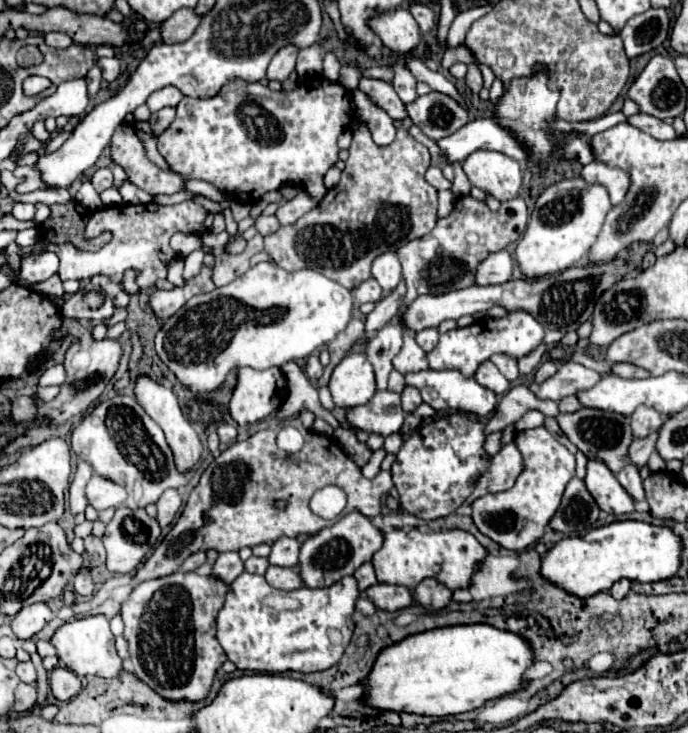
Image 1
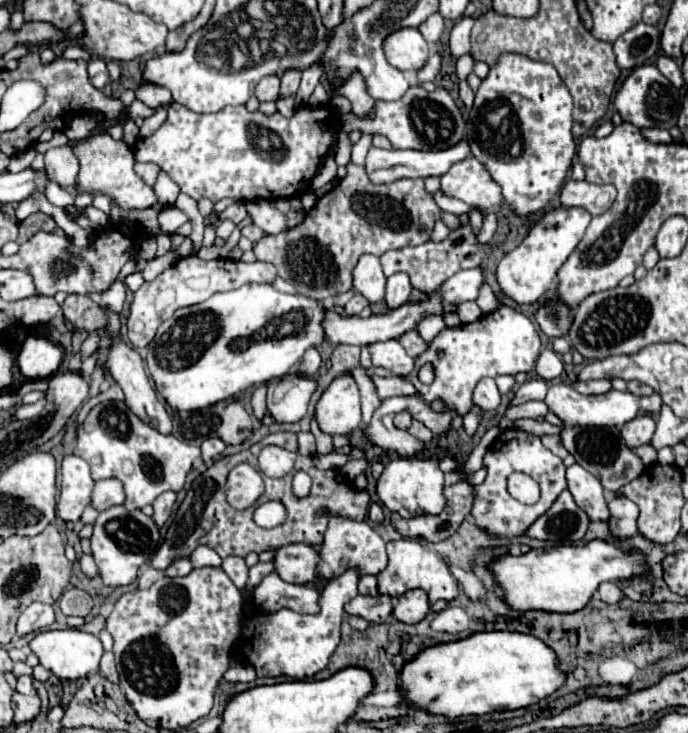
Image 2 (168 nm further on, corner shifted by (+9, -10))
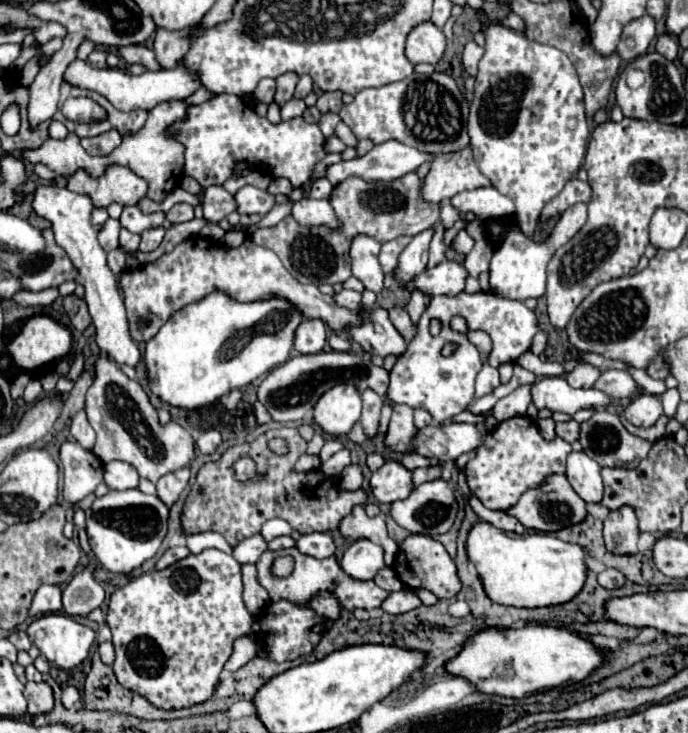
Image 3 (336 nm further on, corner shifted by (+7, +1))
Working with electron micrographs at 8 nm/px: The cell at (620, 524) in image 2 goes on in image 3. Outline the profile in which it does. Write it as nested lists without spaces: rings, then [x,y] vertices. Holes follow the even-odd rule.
[[[630,506],[612,510],[604,520],[604,542],[612,554],[636,554],[638,534],[636,512]]]

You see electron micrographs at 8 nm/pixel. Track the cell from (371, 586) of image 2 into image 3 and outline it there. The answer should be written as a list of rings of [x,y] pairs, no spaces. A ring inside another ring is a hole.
[[[382,568],[376,576],[374,576],[374,582],[386,590],[386,592],[394,592],[394,590],[402,590],[404,584],[400,584],[400,580],[396,580],[396,574],[392,568]]]

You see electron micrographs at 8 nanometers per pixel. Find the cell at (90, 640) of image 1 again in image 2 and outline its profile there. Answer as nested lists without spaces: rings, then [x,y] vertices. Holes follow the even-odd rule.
[[[72,627],[70,629],[38,633],[28,647],[40,659],[42,667],[52,671],[62,681],[76,681],[80,677],[86,677],[90,671],[98,671],[98,663],[100,663],[100,657],[104,653],[102,643],[96,635],[84,633],[84,631],[72,629]]]

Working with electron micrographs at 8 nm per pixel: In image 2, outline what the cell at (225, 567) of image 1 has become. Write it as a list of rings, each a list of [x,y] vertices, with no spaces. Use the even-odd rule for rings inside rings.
[[[226,557],[224,563],[222,563],[222,569],[226,571],[226,575],[234,581],[234,585],[238,589],[244,589],[246,583],[248,583],[248,565],[244,561],[244,557]]]

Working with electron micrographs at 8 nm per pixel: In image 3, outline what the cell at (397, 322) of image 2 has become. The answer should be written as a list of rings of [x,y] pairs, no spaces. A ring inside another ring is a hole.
[[[200,236],[188,238],[186,242],[180,242],[170,254],[160,256],[156,262],[150,262],[138,270],[126,270],[122,274],[120,286],[124,290],[124,304],[126,304],[128,322],[130,322],[130,336],[136,342],[148,342],[160,330],[160,326],[172,316],[172,312],[180,310],[184,304],[190,304],[192,300],[200,300],[200,298],[208,296],[216,288],[220,288],[222,292],[228,292],[228,296],[232,296],[236,300],[260,300],[260,296],[268,296],[268,292],[276,292],[276,296],[288,296],[288,300],[292,300],[292,304],[296,304],[300,308],[300,312],[304,312],[306,318],[318,318],[324,324],[328,324],[334,332],[342,332],[342,330],[348,330],[352,326],[362,324],[362,310],[342,308],[334,302],[332,296],[322,294],[318,290],[318,286],[300,284],[284,268],[284,264],[280,262],[276,252],[272,252],[270,248],[256,246],[252,240],[246,240],[240,248],[226,248],[226,246],[216,248],[216,244],[210,244],[208,240],[204,240]]]

